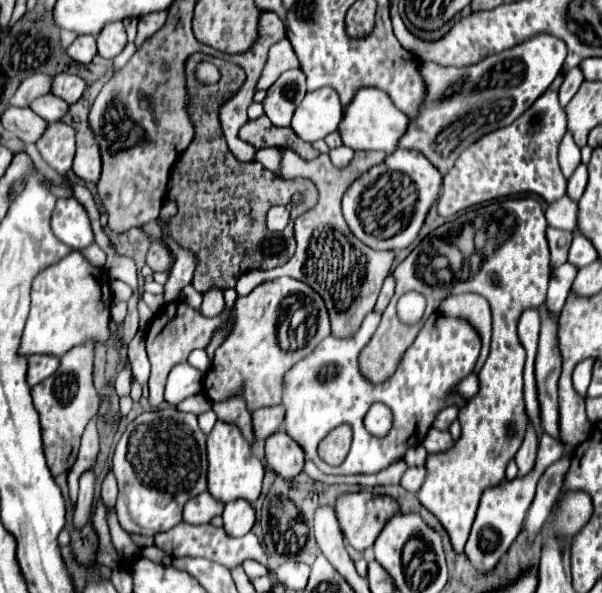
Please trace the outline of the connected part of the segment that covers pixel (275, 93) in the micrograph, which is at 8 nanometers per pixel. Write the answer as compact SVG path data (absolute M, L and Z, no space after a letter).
M301 69L285 71L271 89L267 89L267 97L263 101L263 111L277 127L289 127L293 111L305 97L305 75Z

